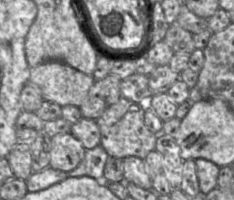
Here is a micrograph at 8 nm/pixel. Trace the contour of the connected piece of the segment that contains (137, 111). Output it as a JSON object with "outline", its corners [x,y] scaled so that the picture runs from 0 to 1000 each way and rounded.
{"outline":[[[517,480],[410,595],[432,665],[427,730],[449,745],[466,785],[620,795],[645,755],[662,750],[675,670],[641,655],[620,625],[620,550],[624,515],[585,515]]]}

